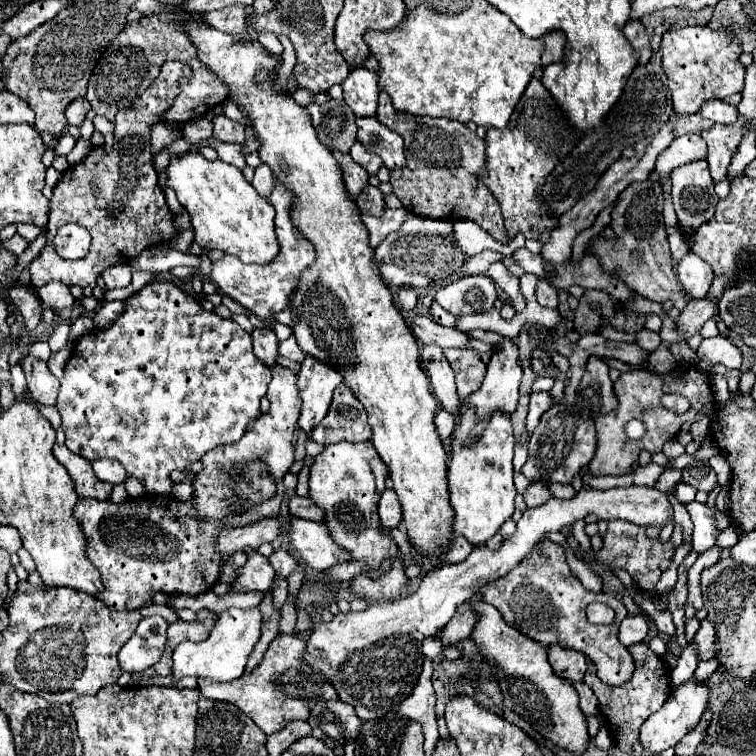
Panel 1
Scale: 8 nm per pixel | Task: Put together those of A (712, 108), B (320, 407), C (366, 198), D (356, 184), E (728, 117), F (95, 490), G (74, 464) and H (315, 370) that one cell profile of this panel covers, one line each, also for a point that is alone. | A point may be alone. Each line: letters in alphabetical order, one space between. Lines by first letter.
A E
B H
C
D
F G

